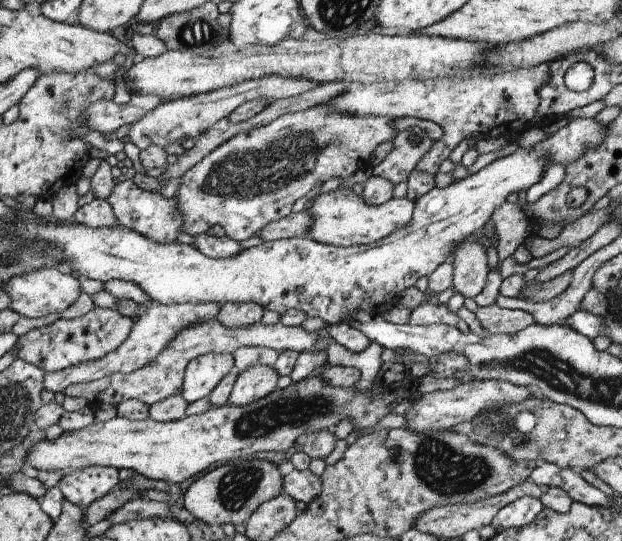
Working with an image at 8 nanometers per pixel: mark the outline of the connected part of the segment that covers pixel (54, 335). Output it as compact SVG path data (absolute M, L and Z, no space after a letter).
M95 307L85 316L75 319L58 319L52 324L31 330L17 338L16 359L39 366L45 372L59 372L77 364L99 360L125 343L136 320L118 311Z

